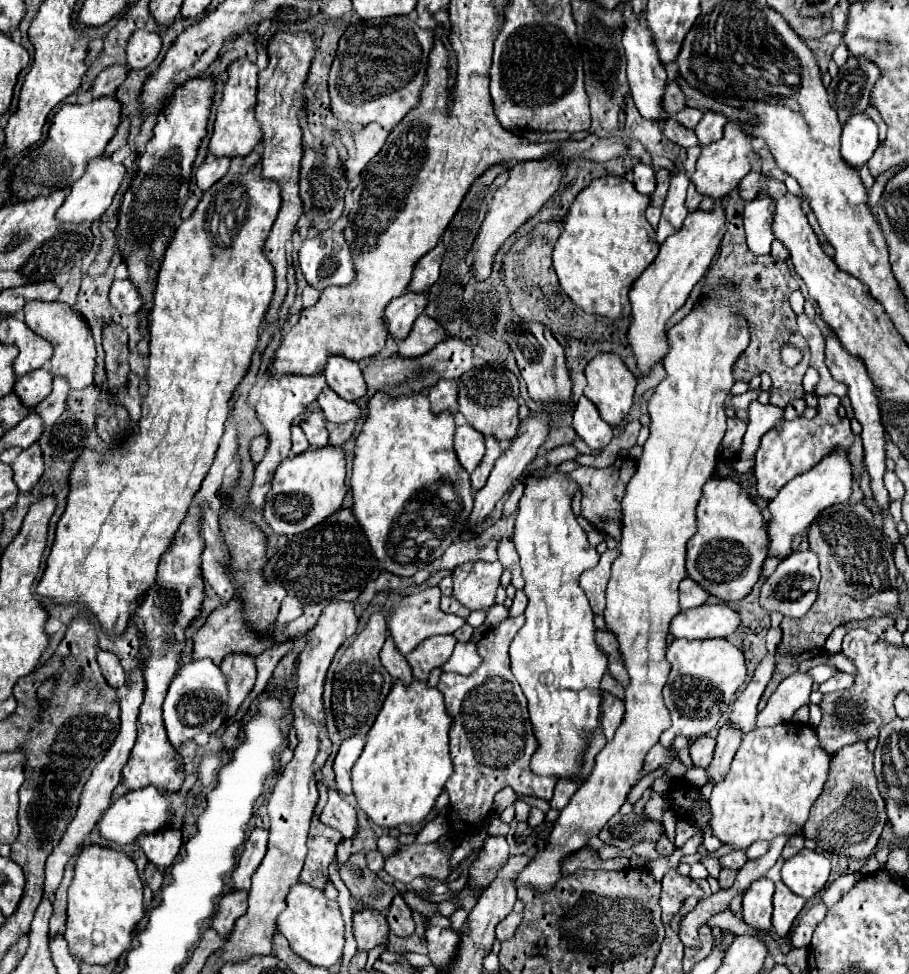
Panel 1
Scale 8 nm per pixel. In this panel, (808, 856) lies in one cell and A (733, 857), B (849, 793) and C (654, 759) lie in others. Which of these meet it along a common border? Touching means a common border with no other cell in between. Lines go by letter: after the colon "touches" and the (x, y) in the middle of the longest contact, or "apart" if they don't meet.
A: apart
B: touches (820, 852)
C: apart

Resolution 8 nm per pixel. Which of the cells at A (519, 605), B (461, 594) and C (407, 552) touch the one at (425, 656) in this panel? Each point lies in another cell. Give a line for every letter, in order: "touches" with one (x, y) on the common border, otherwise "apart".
A: apart
B: apart
C: apart

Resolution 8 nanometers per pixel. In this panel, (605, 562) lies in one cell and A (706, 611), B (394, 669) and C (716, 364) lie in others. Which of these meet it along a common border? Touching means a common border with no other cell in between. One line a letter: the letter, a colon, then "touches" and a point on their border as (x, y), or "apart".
A: apart
B: apart
C: touches (608, 581)

